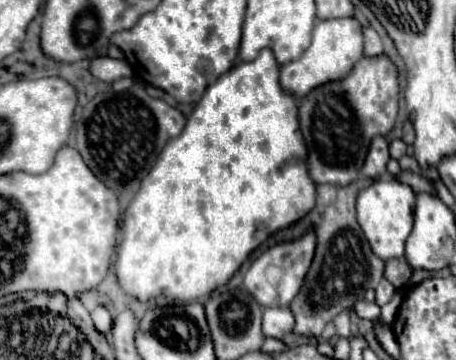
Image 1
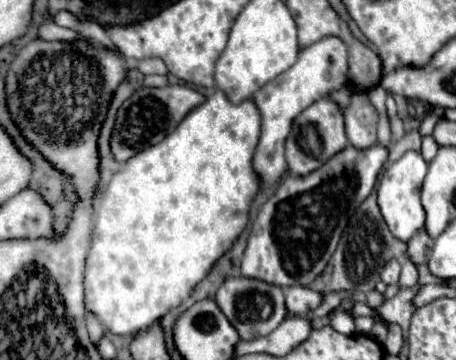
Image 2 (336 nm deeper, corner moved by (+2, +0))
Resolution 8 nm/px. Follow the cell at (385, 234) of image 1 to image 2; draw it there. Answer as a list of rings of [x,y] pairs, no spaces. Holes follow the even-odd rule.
[[[406,152],[398,162],[394,162],[384,174],[378,184],[378,206],[382,212],[382,218],[392,232],[394,238],[408,242],[418,230],[424,228],[424,208],[420,204],[420,188],[422,180],[426,176],[428,164],[418,152]]]

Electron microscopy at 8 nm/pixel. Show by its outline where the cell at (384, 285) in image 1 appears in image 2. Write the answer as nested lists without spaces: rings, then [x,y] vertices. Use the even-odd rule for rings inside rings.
[[[392,260],[382,270],[382,282],[384,284],[398,284],[398,278],[400,278],[400,264],[398,264],[398,260]]]

